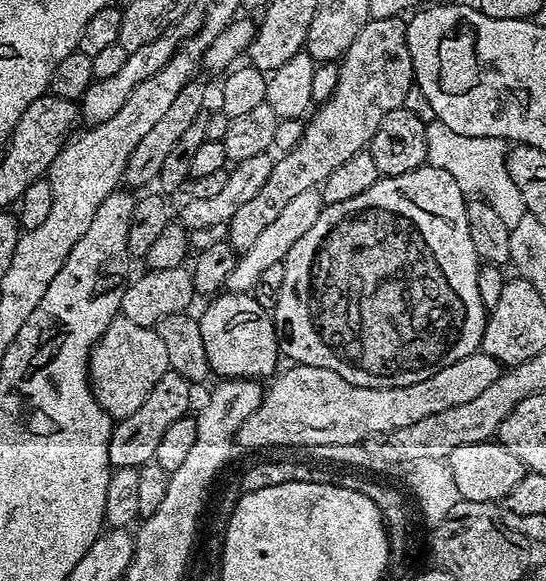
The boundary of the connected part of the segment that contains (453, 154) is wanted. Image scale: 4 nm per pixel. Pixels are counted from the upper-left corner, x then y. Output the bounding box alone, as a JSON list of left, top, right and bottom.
[427,122,526,229]

